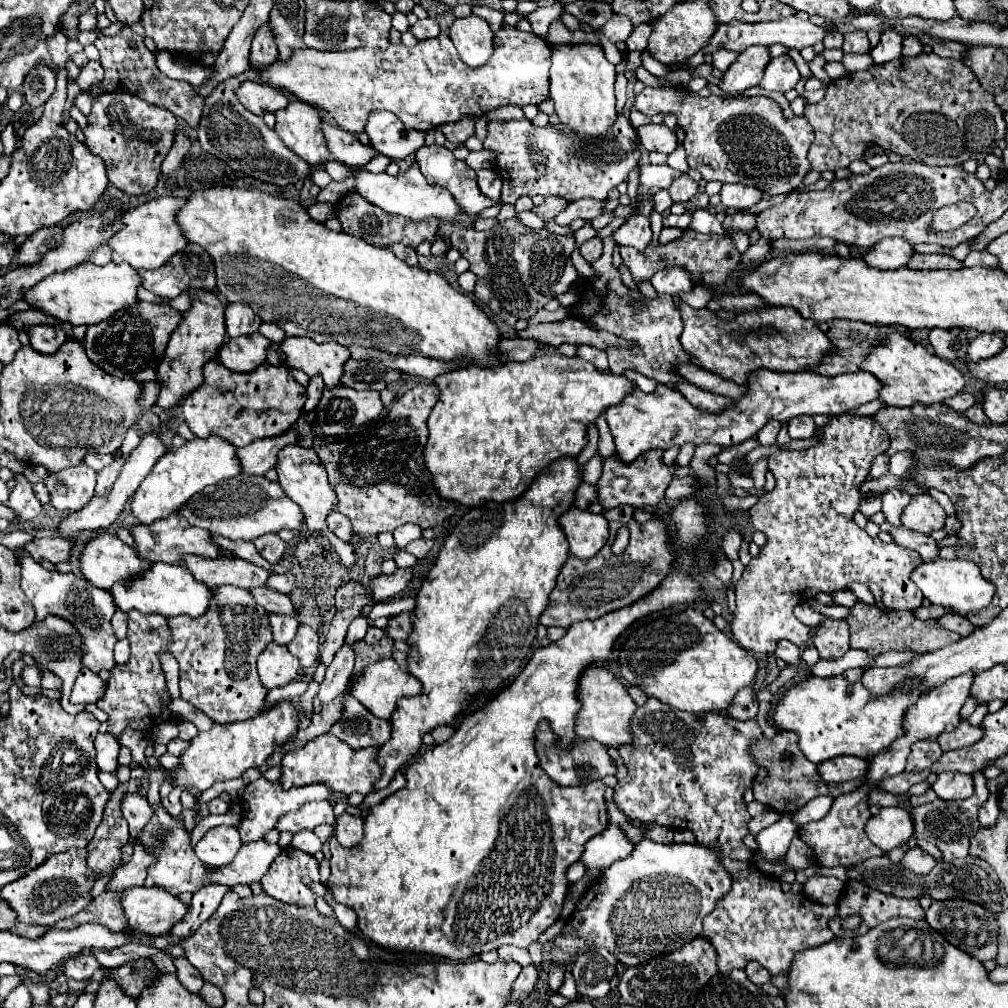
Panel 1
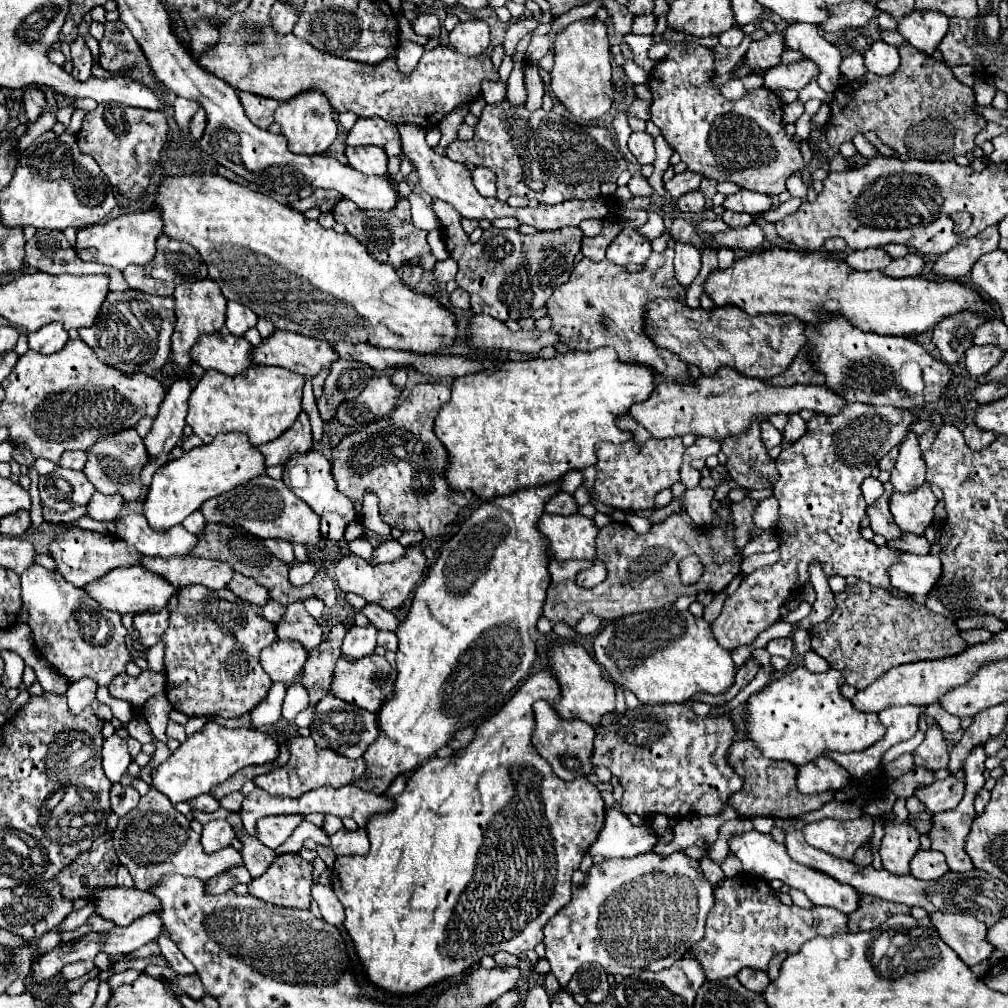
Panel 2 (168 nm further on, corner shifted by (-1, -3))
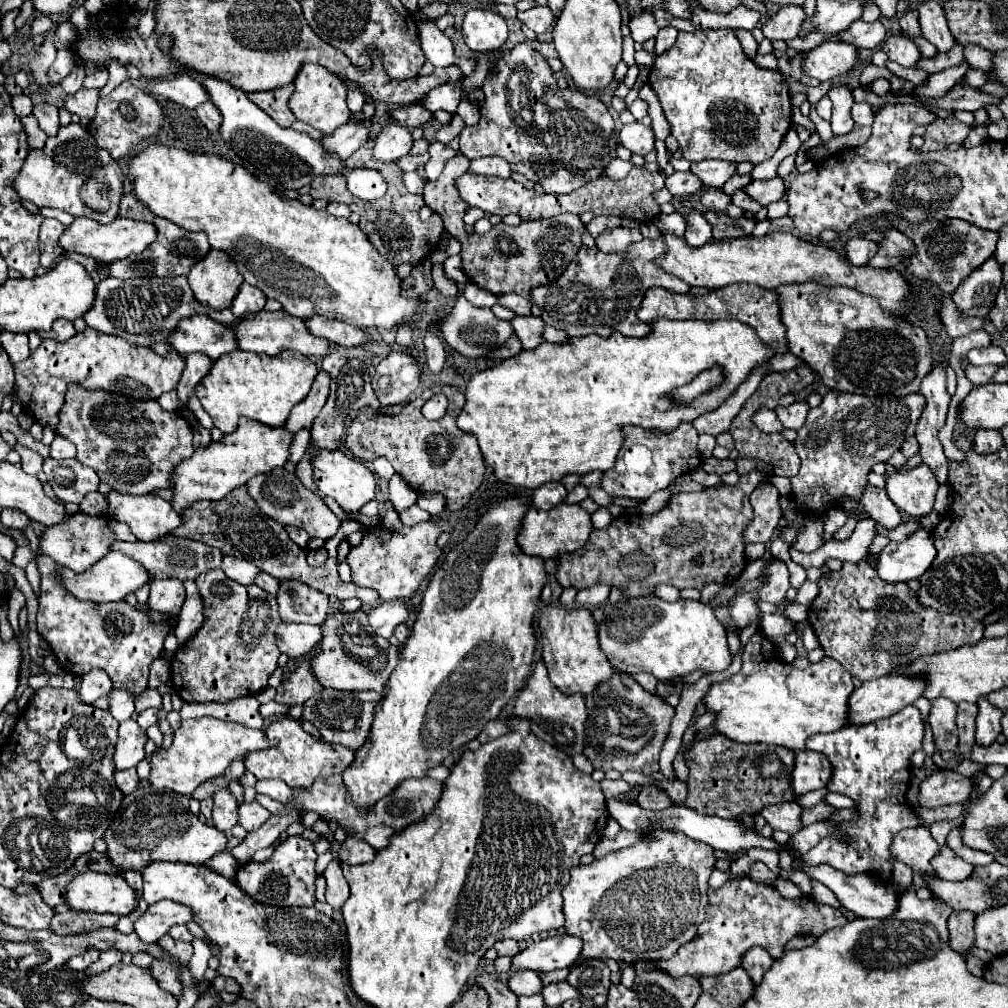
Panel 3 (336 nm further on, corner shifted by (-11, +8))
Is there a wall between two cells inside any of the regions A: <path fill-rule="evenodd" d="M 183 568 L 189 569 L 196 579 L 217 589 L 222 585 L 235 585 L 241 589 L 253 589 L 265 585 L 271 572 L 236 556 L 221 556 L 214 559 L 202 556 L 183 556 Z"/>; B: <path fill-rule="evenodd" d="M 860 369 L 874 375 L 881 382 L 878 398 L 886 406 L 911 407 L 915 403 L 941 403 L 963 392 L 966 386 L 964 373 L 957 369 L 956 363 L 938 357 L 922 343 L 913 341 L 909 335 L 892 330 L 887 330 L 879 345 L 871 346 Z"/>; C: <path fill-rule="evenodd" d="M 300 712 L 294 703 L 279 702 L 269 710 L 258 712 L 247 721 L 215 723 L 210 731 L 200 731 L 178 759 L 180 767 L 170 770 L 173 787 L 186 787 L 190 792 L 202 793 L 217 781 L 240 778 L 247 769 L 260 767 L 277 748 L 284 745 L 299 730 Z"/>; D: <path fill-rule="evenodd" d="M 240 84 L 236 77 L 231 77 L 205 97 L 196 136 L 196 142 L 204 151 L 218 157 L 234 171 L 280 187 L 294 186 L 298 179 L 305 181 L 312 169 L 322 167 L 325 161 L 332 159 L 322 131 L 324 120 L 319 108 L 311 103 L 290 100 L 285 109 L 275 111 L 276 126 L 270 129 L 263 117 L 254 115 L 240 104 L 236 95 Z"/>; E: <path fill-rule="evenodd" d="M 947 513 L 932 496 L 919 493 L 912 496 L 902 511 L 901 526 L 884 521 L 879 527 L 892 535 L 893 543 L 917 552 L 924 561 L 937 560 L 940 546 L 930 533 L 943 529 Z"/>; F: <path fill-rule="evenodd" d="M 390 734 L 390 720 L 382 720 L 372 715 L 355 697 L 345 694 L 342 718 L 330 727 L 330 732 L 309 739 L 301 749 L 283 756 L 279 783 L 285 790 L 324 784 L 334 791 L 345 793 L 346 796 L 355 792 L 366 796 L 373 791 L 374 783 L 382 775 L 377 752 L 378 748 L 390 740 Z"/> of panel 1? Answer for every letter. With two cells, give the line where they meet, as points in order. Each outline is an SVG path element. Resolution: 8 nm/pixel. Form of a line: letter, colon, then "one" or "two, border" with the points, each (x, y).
A: one
B: one
C: one
D: two, border (273, 128), (279, 138), (312, 168)
E: two, border (901, 526), (915, 530), (929, 535)
F: two, border (328, 732), (337, 736), (354, 749), (365, 746), (375, 746), (377, 748)

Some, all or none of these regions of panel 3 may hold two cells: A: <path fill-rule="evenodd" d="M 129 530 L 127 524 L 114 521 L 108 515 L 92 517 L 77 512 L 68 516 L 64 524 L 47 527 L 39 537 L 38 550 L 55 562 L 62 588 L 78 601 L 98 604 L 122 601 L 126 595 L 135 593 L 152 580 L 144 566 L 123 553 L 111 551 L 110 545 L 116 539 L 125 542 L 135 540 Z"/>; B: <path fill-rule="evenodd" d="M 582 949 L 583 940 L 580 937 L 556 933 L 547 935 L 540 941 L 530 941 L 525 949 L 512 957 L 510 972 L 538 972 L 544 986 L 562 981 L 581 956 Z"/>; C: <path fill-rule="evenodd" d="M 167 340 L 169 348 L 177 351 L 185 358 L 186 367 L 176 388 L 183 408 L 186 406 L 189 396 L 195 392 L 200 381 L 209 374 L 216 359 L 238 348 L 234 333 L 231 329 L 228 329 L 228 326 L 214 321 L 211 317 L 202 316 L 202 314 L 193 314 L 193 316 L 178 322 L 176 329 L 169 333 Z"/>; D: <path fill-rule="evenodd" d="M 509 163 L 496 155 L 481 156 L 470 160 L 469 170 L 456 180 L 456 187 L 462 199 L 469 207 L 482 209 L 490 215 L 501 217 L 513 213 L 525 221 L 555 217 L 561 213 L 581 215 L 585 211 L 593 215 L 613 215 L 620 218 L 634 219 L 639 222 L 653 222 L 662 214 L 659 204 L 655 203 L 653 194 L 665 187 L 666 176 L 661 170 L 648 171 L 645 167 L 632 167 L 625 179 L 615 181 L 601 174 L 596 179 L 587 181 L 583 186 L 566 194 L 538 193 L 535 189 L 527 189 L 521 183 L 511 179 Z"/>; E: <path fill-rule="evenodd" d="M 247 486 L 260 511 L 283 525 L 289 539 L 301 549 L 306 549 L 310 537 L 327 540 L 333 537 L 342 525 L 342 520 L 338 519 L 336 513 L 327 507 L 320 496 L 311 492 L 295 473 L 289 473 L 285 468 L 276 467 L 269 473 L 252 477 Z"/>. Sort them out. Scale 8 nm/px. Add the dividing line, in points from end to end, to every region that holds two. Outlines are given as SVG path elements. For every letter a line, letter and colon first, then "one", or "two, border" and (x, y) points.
A: two, border (110, 552), (105, 553), (82, 571), (75, 571), (60, 565), (57, 567)
B: two, border (569, 968), (553, 970), (538, 972)
C: two, border (184, 356), (190, 352), (199, 351), (206, 353), (214, 361)
D: two, border (467, 172), (489, 176), (510, 178)
E: two, border (285, 527), (288, 525), (298, 526), (310, 536)

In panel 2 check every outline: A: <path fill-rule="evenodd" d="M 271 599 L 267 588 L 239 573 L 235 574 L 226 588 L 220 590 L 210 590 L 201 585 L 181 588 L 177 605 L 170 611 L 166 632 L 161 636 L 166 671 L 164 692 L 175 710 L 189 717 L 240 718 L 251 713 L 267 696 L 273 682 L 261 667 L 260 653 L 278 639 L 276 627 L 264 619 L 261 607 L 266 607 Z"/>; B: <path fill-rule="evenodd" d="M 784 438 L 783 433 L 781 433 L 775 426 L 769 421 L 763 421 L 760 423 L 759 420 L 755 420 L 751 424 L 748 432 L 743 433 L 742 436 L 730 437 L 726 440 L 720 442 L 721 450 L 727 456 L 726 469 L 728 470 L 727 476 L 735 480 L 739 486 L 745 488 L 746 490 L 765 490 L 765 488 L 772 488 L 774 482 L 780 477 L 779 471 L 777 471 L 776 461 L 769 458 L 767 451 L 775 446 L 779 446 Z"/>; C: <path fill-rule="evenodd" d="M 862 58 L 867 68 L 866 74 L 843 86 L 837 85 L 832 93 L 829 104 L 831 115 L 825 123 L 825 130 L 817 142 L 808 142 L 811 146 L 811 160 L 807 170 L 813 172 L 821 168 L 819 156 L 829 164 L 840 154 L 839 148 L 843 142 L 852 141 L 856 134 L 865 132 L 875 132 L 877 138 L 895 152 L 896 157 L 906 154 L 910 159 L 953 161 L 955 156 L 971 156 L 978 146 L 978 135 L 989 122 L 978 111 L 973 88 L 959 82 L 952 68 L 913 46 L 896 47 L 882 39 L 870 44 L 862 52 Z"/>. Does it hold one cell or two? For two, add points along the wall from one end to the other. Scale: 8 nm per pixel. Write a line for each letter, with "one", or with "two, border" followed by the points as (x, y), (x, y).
A: two, border (226, 588), (243, 599), (256, 603), (260, 607)
B: two, border (760, 423), (760, 439), (768, 449)
C: two, border (898, 47), (899, 63), (891, 73), (879, 75), (867, 71)

